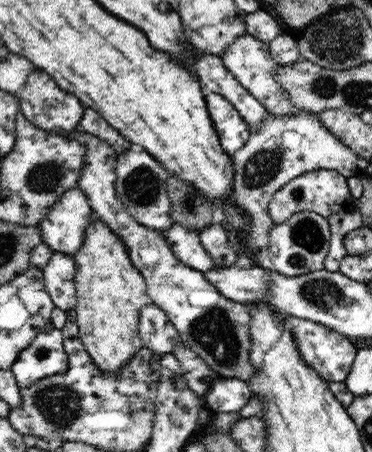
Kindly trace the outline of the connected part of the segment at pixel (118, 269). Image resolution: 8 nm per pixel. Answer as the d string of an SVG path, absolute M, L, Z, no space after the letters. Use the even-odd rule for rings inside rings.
M94 217L85 228L81 248L74 254L76 273L76 323L79 339L91 361L105 375L117 375L144 348L138 334L140 310L150 303L145 279L133 266L126 248L102 220Z

